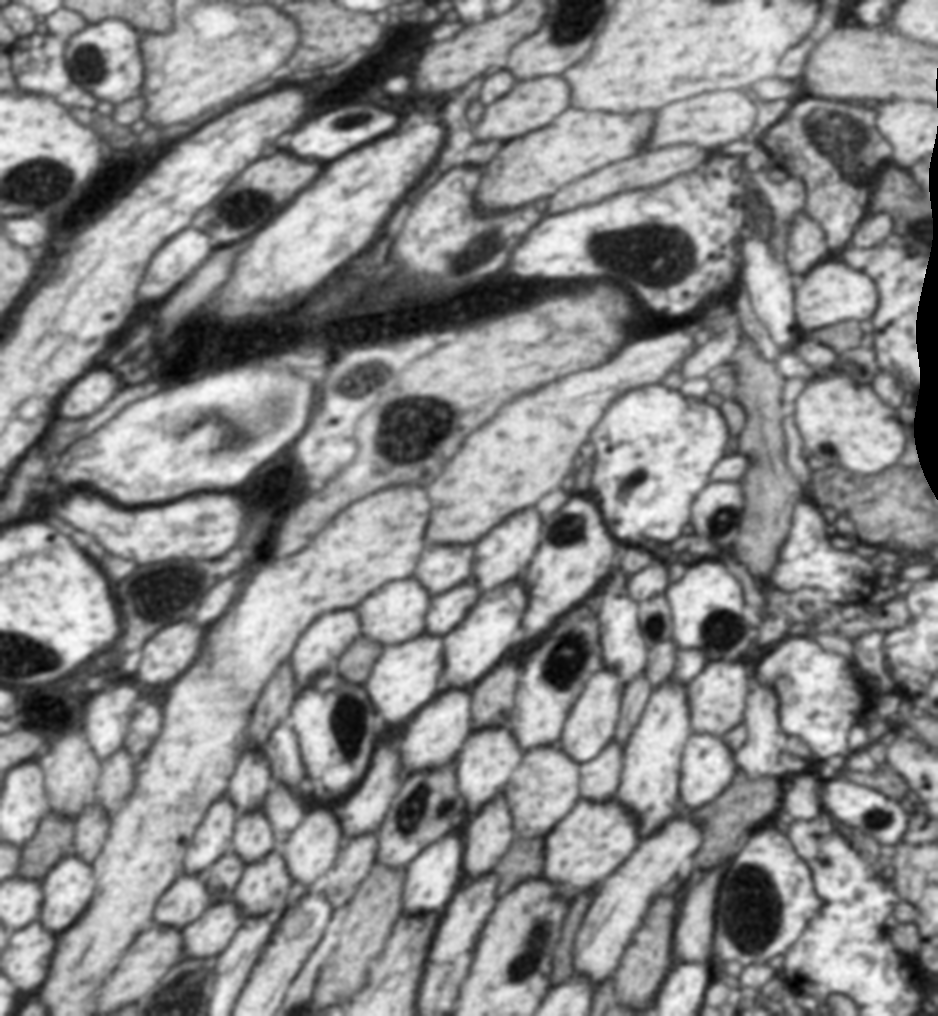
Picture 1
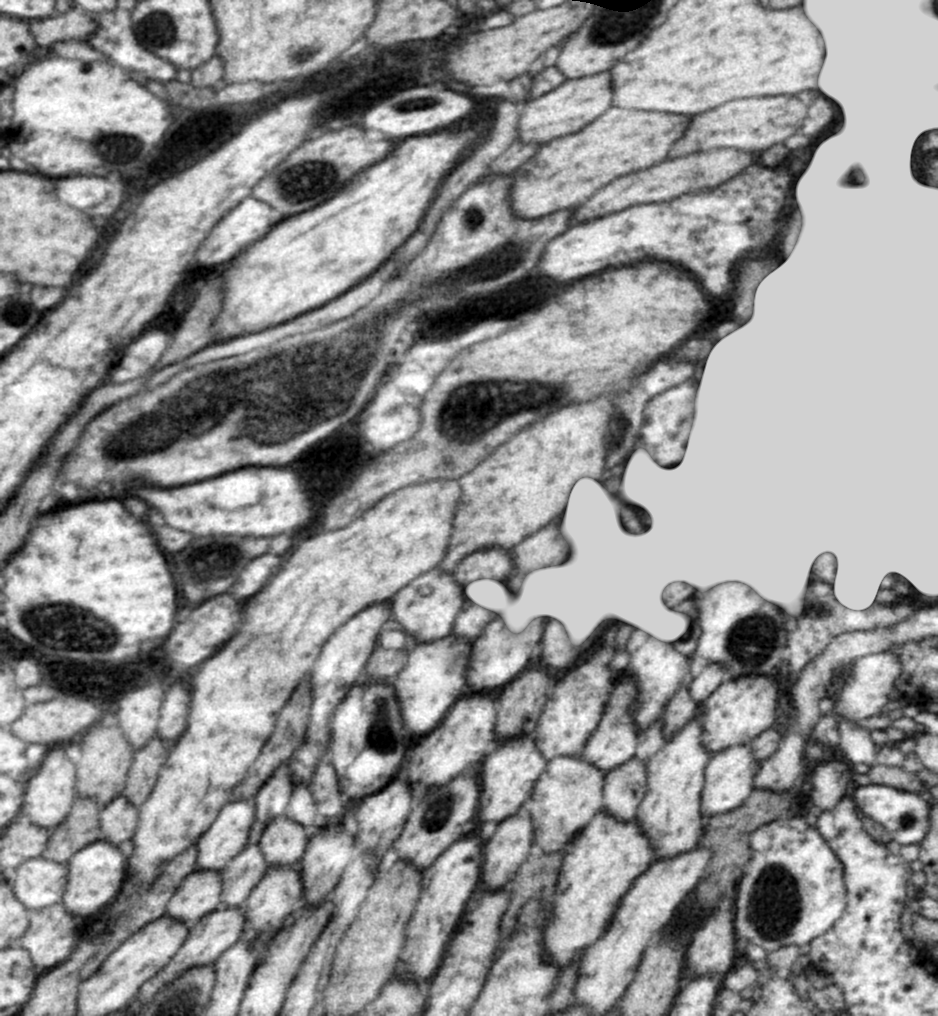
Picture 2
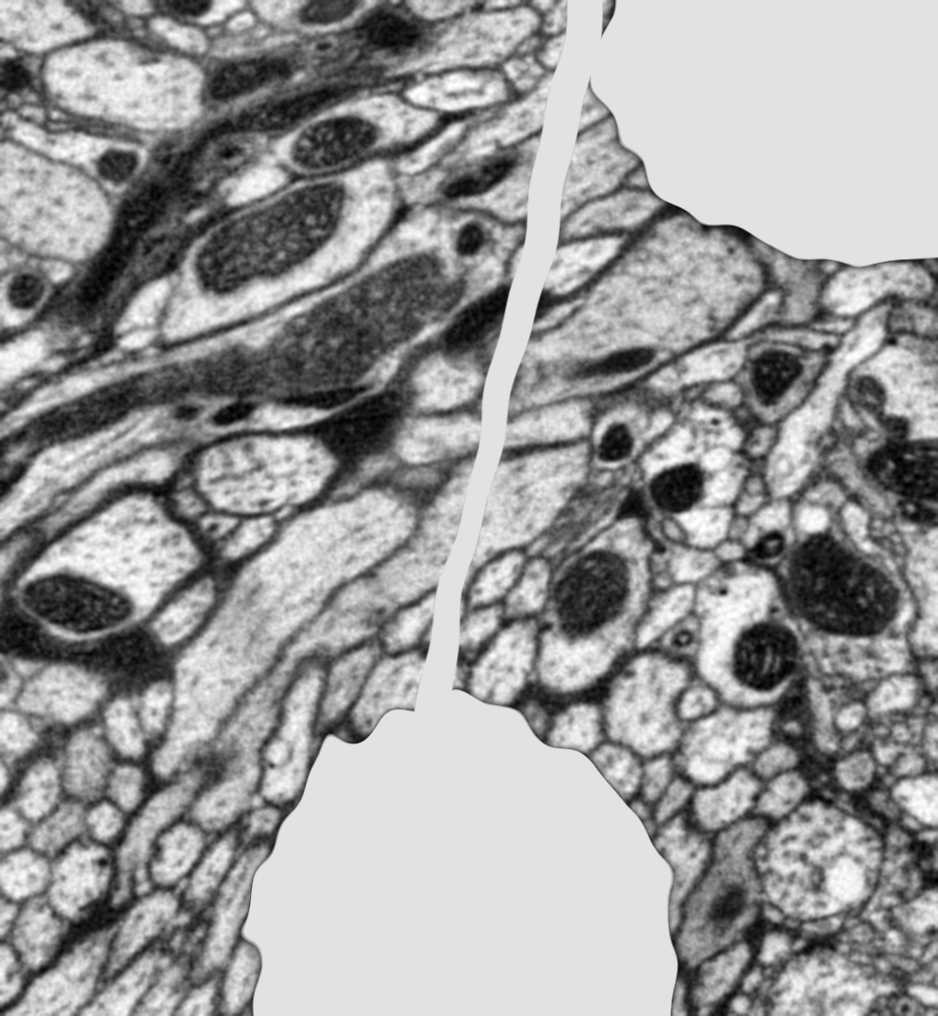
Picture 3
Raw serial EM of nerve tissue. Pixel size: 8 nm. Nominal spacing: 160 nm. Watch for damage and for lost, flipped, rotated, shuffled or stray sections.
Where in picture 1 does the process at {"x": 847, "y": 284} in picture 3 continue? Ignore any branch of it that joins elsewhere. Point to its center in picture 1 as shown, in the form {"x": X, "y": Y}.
{"x": 834, "y": 292}

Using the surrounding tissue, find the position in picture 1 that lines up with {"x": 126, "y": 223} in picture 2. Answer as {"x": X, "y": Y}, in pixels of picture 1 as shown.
{"x": 70, "y": 255}

